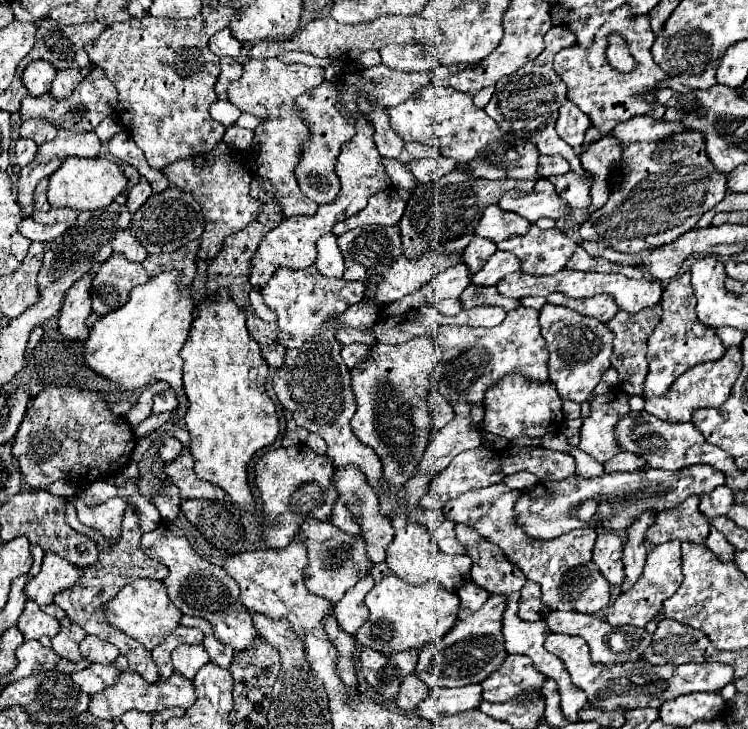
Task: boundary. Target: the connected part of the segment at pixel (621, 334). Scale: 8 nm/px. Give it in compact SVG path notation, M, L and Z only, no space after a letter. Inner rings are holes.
M653 306L653 308L645 308L637 314L629 314L629 312L617 312L611 322L607 324L609 330L615 334L615 356L611 356L611 366L619 372L619 380L621 380L621 390L625 390L627 394L641 394L643 388L643 380L647 376L647 360L645 360L645 350L647 350L647 338L651 336L653 328L657 326L657 322L661 320L661 306Z

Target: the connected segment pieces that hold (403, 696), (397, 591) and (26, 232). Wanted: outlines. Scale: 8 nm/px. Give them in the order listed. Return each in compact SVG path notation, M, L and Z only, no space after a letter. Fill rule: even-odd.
M413 672L413 674L409 674L409 676L403 678L401 690L399 690L399 694L397 694L395 704L397 704L401 710L405 710L405 712L415 710L417 704L427 696L427 692L429 692L429 688L427 688L427 686L417 678L417 674Z
M387 574L383 580L375 582L365 602L369 608L369 618L355 636L361 640L363 646L369 646L381 654L393 654L421 648L421 644L441 642L441 638L445 638L445 634L455 624L455 616L459 610L459 596L445 590L439 582L413 586L397 578L395 574Z
M23 218L19 222L19 232L31 242L51 242L67 230L65 224L39 224L33 218Z

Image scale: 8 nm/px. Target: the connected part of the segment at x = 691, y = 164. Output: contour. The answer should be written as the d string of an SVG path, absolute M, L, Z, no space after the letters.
M699 132L673 134L673 138L657 140L657 144L631 144L629 148L625 148L621 162L621 170L625 174L621 188L611 194L607 204L595 210L579 228L583 240L607 244L607 248L613 248L617 252L639 254L641 250L651 250L667 242L675 242L681 234L691 230L707 210L721 202L727 192L727 180L723 174L715 172L713 164L705 156L705 140Z

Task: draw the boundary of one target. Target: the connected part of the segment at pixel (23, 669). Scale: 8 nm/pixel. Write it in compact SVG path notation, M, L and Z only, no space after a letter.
M25 640L19 648L17 648L17 668L5 676L1 680L1 690L17 680L17 678L23 678L23 676L29 676L29 674L37 674L37 672L45 672L45 670L53 670L57 666L57 662L61 660L57 652L53 652L51 648L43 648L43 644L39 640Z

